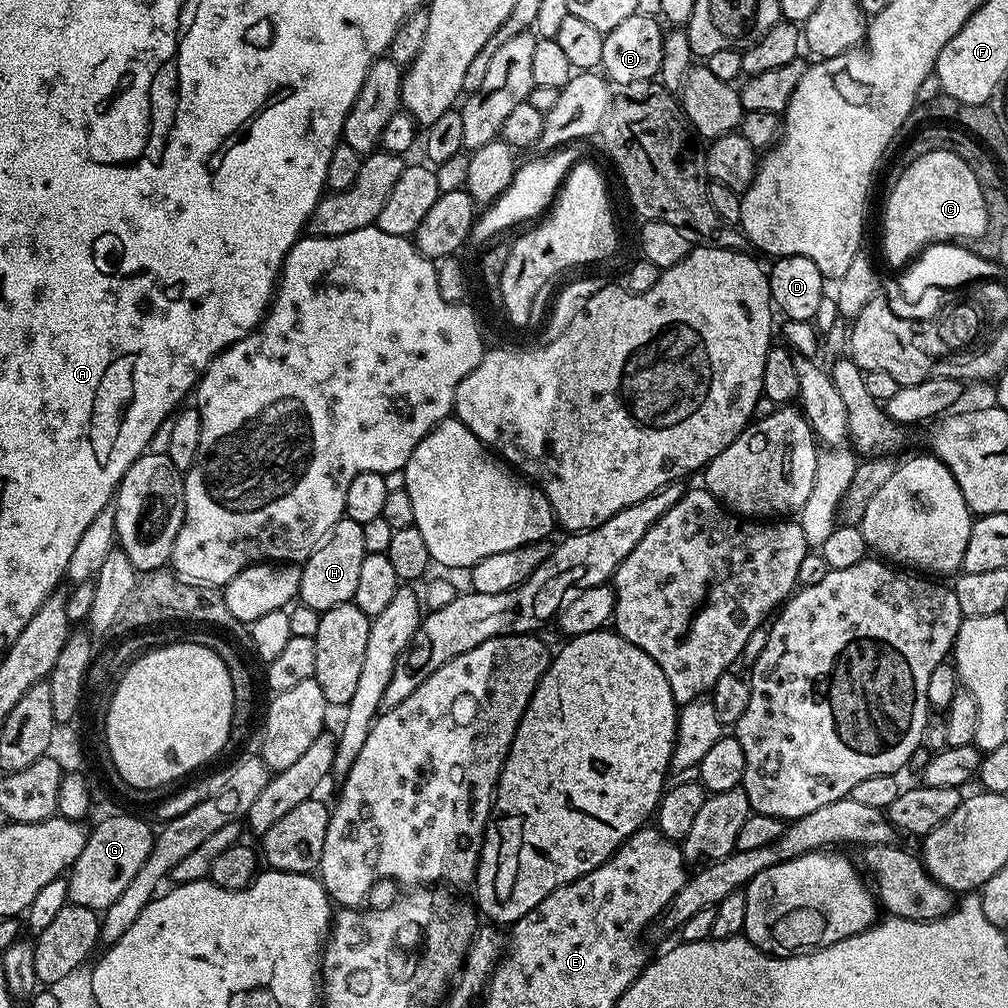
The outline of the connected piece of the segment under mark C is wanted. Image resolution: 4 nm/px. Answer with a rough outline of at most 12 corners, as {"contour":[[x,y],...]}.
{"contour":[[931,152],[884,204],[884,256],[986,230],[985,189],[965,157]]}

